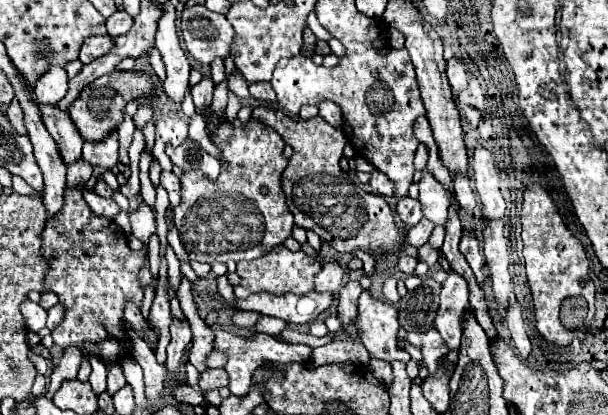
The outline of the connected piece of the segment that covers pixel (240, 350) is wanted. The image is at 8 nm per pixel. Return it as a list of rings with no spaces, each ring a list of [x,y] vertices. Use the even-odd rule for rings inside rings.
[[[214,329],[214,349],[222,351],[228,355],[228,361],[224,365],[224,371],[228,373],[228,389],[234,395],[244,395],[248,393],[248,387],[252,385],[252,373],[264,363],[264,361],[274,361],[274,363],[302,363],[312,355],[312,347],[308,345],[286,345],[270,335],[258,333],[252,339],[242,339],[238,335],[232,335],[224,329]]]

